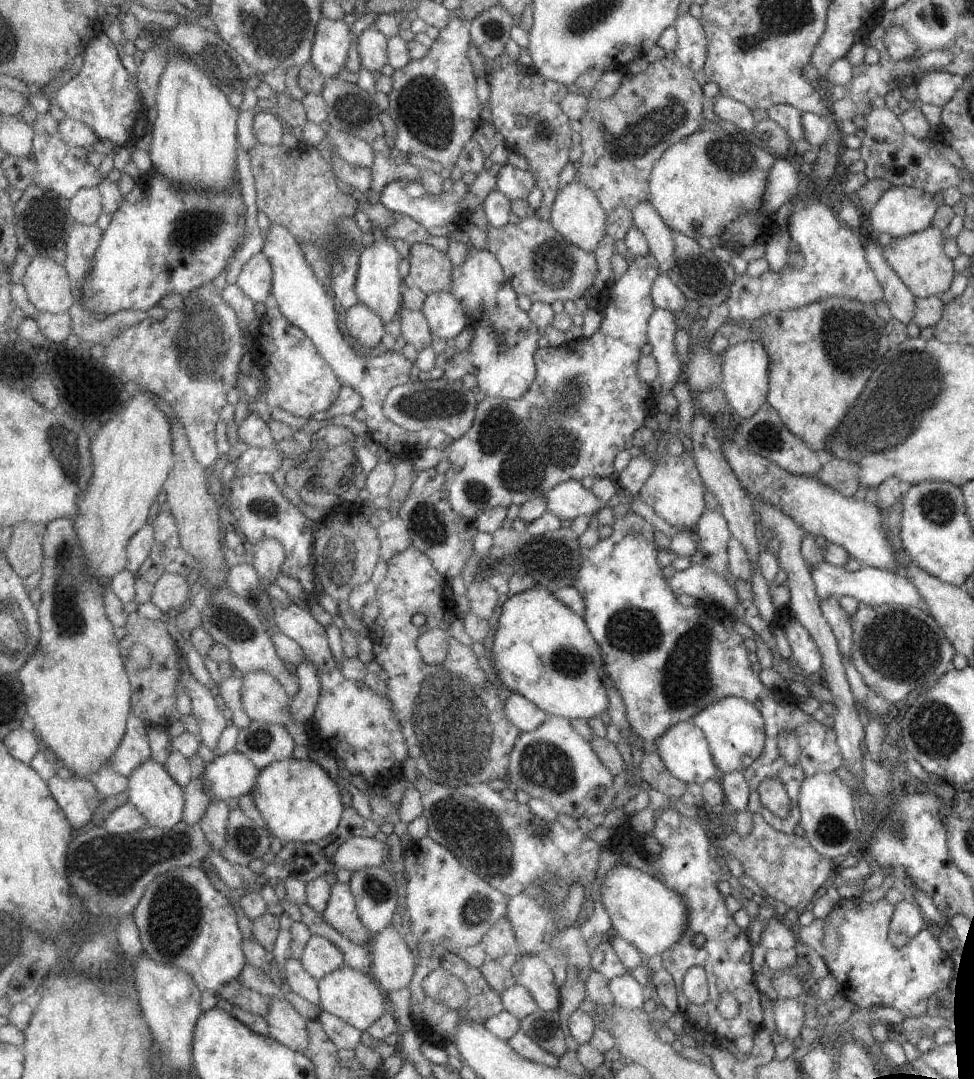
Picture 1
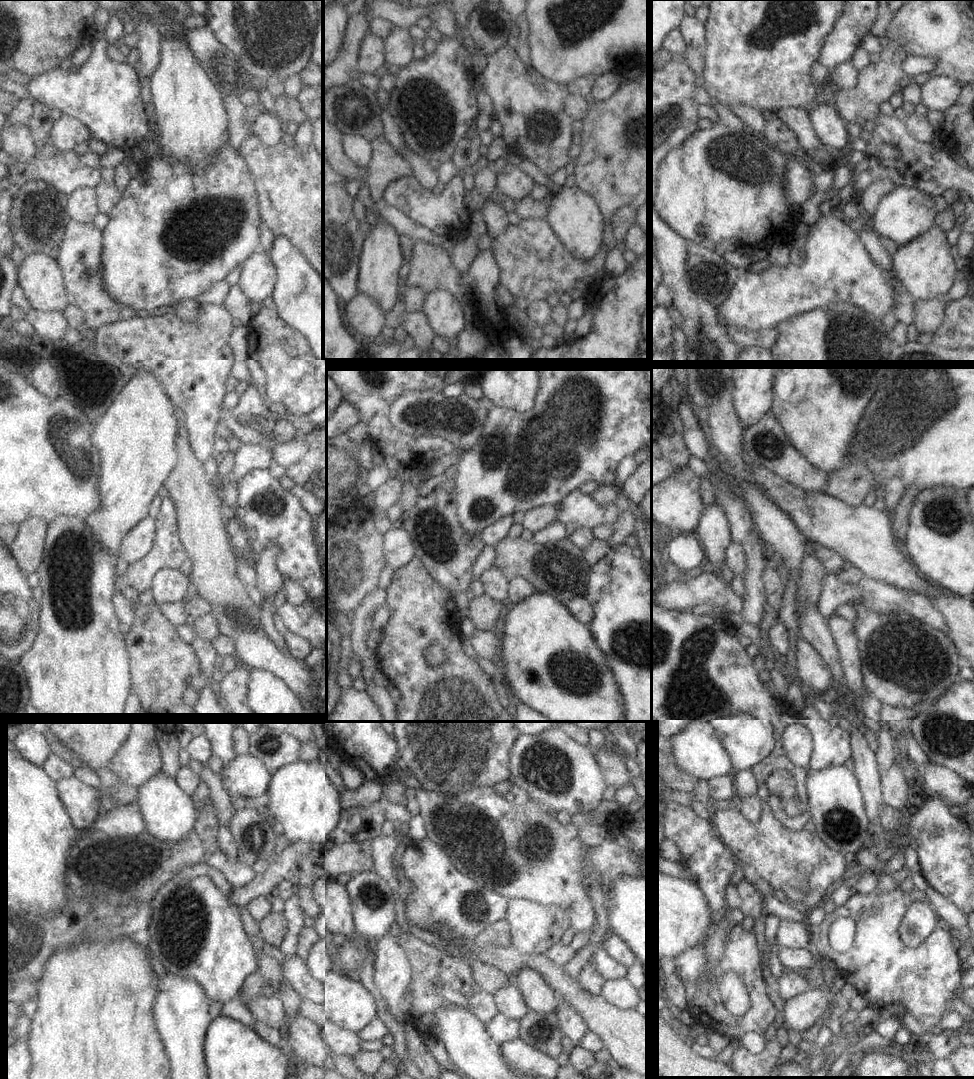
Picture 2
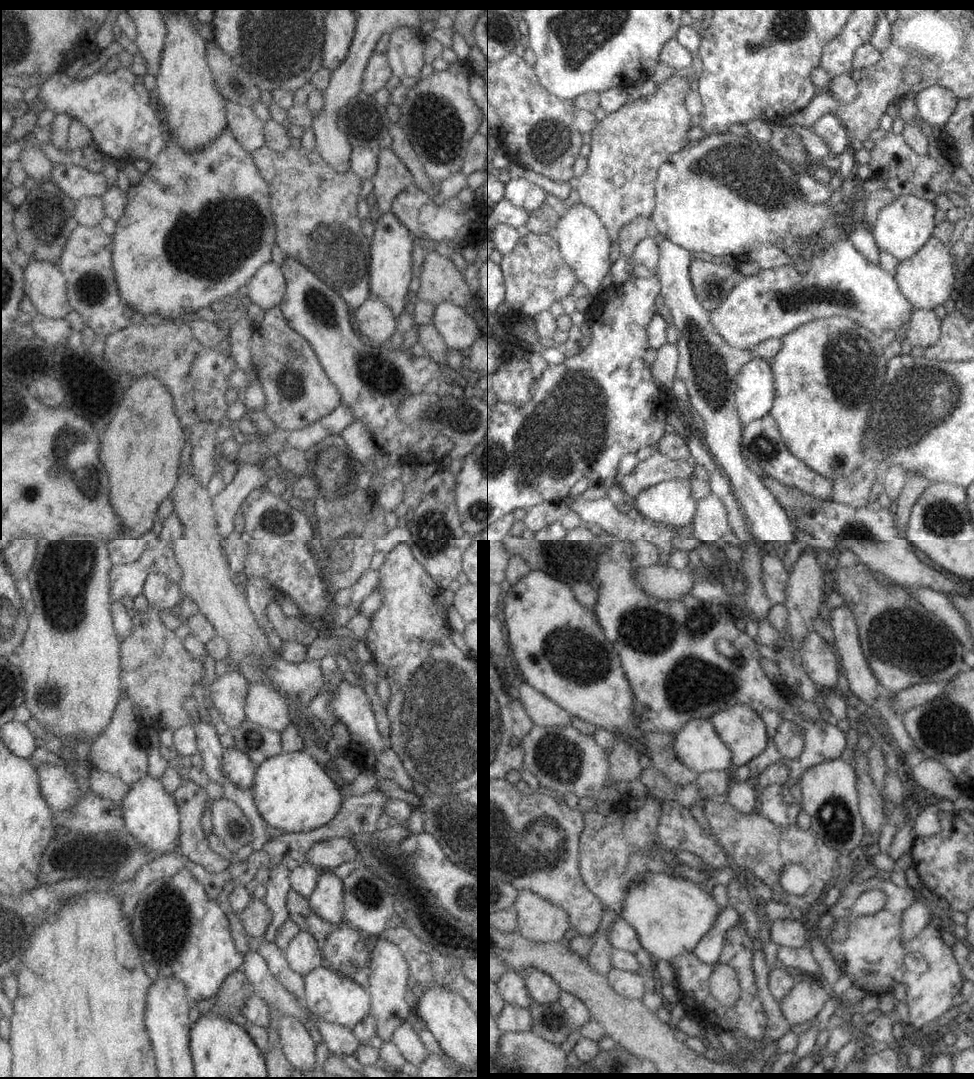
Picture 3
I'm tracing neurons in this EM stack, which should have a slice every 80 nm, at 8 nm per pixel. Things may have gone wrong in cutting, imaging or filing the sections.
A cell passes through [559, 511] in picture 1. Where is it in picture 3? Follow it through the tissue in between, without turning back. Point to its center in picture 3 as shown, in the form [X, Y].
[644, 538]

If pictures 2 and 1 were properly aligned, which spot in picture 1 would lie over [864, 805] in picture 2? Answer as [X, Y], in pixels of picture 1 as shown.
[855, 808]

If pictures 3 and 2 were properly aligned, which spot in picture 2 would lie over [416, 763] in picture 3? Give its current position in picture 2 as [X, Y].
[422, 768]

